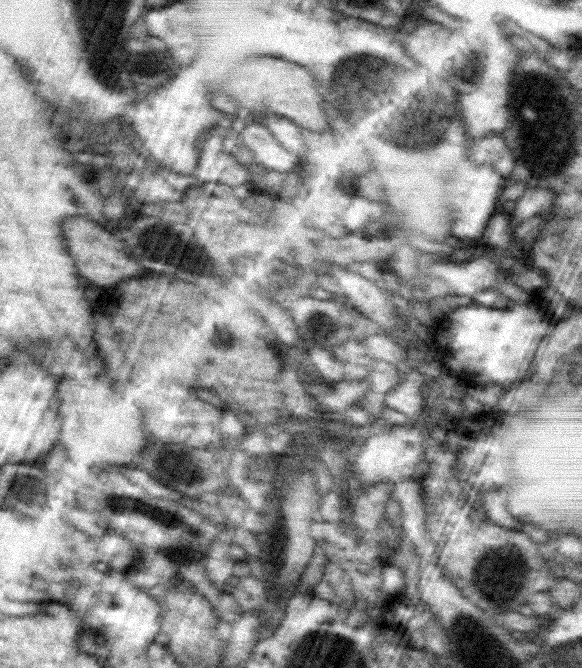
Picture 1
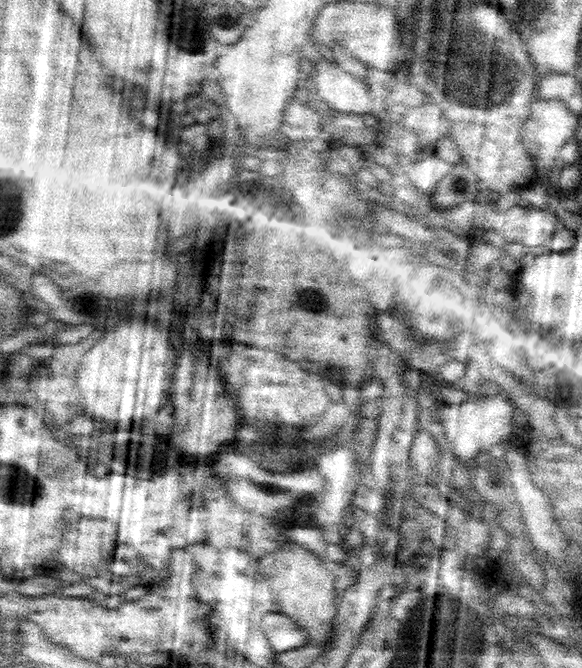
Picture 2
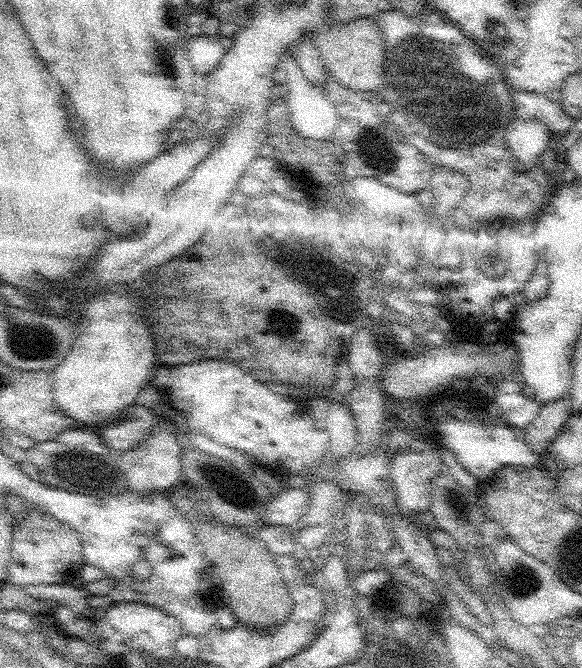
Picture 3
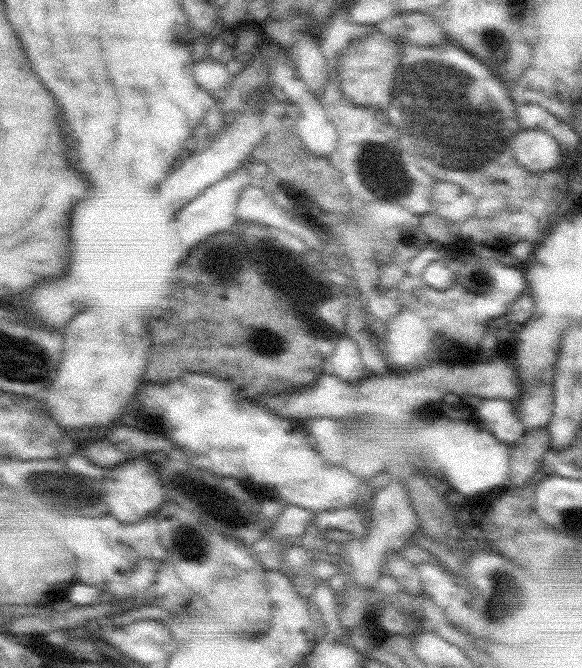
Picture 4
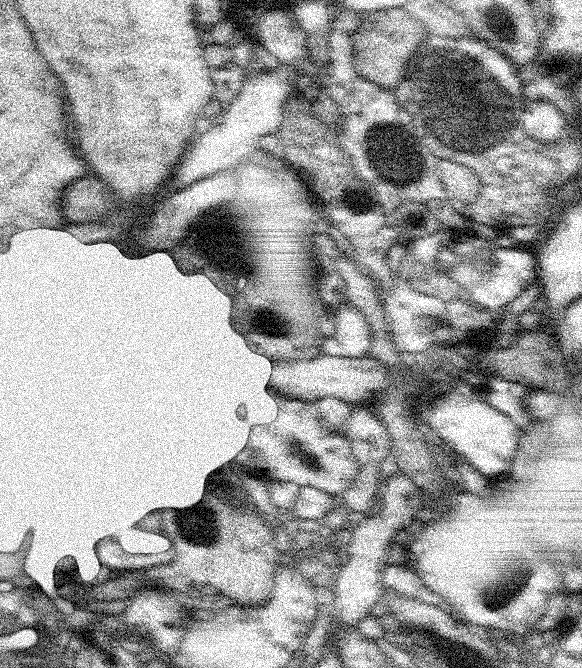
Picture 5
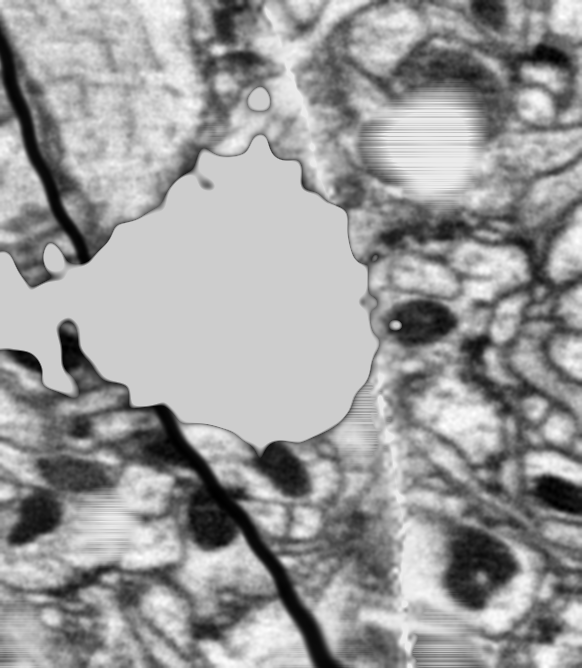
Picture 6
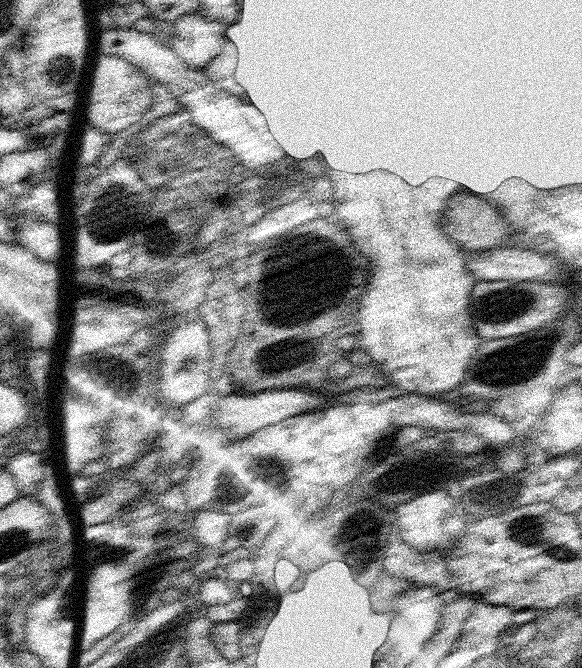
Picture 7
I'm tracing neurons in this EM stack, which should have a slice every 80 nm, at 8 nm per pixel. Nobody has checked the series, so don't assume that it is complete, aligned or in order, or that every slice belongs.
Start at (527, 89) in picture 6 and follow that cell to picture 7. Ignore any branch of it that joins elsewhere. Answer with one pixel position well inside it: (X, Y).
(17, 173)

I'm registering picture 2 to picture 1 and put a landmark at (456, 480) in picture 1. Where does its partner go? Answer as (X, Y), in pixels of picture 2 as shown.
(556, 432)

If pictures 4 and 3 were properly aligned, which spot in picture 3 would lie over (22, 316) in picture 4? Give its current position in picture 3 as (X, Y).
(37, 297)

